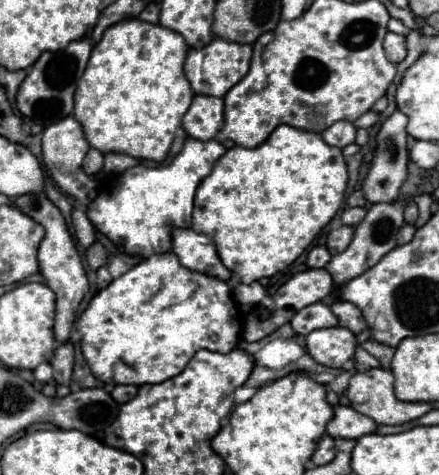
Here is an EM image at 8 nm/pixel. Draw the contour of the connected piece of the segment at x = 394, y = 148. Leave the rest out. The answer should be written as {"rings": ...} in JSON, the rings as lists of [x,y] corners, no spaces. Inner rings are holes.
{"rings":[[[396,111],[394,115],[390,115],[384,123],[382,123],[382,129],[378,131],[376,135],[376,157],[372,161],[372,167],[366,175],[366,179],[362,181],[362,191],[364,191],[364,197],[370,201],[370,203],[392,203],[396,201],[398,197],[398,191],[400,191],[400,185],[404,183],[404,171],[406,171],[406,165],[408,165],[408,147],[406,147],[406,125],[408,125],[408,117],[400,111]]]}

